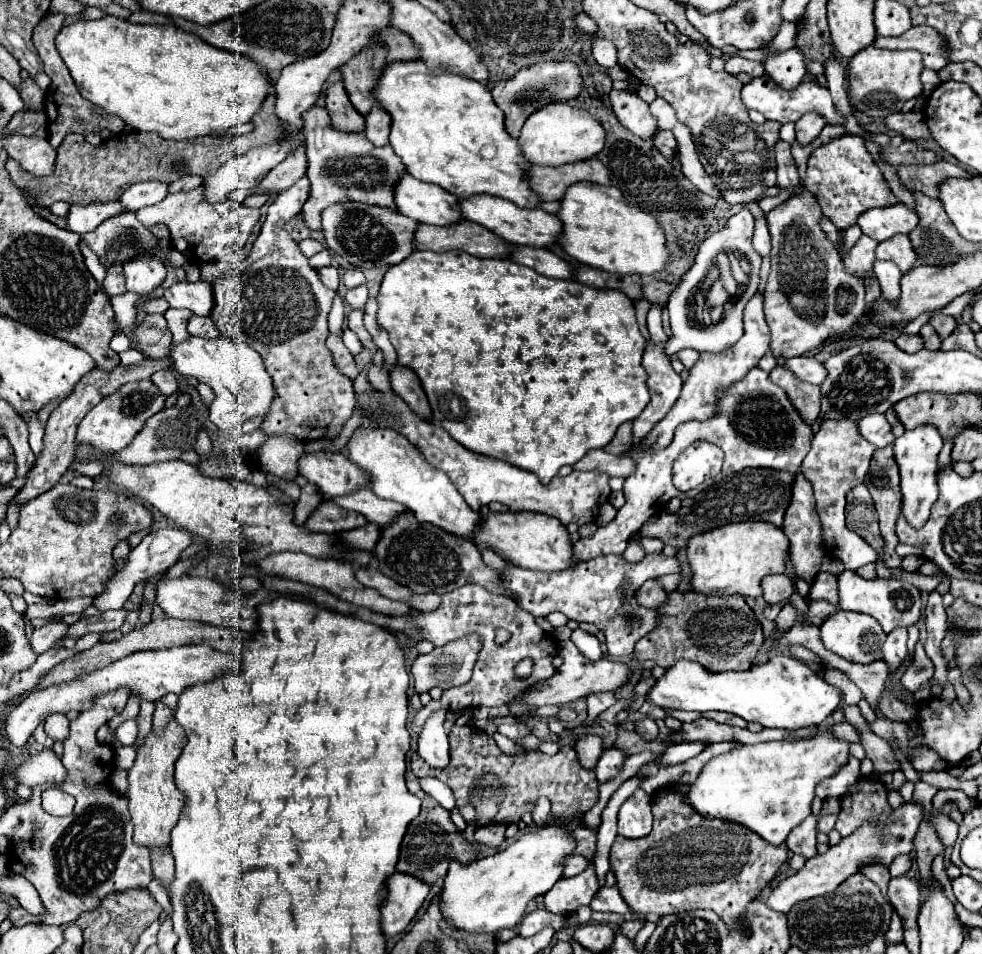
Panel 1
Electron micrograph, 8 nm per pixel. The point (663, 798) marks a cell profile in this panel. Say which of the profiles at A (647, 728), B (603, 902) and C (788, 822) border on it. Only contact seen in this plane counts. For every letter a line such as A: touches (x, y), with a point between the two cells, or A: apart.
A: apart
B: touches (623, 898)
C: touches (728, 821)

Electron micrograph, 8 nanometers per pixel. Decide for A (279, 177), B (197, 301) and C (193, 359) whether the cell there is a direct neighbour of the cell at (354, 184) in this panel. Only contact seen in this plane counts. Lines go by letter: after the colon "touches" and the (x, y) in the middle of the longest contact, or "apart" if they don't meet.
A: touches (306, 155)
B: apart
C: apart

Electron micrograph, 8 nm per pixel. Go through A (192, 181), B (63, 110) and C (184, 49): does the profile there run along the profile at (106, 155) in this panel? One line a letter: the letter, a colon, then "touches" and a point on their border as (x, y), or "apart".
A: touches (185, 175)
B: touches (65, 136)
C: touches (171, 139)

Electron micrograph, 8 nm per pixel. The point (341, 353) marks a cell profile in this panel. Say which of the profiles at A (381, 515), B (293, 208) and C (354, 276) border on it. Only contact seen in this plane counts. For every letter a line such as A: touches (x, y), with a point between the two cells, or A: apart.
A: apart
B: touches (333, 361)
C: apart

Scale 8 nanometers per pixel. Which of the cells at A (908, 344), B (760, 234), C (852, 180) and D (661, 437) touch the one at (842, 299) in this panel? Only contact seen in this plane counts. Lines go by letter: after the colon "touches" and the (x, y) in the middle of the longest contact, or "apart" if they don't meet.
A: apart
B: touches (769, 234)
C: touches (816, 199)
D: touches (766, 321)

